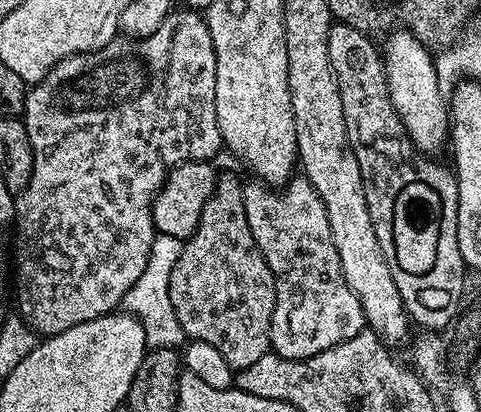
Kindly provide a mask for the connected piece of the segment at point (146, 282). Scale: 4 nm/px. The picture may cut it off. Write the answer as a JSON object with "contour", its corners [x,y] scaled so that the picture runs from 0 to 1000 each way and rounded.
{"contour":[[[324,568],[318,595],[312,597],[301,655],[256,716],[254,748],[289,777],[304,813],[306,840],[314,847],[335,840],[370,845],[385,823],[374,782],[368,779],[366,755],[351,723],[349,697],[351,672],[358,670],[358,648],[368,638],[380,592],[376,580],[356,575],[351,568]]]}

